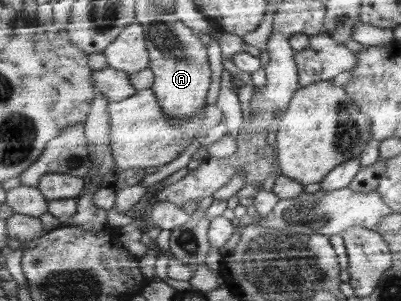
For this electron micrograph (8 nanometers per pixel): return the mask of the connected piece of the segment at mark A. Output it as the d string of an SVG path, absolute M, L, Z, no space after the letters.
M181 21L148 24L149 68L155 75L152 89L164 113L179 122L185 122L199 112L204 105L210 87L210 65L206 57L206 47L199 34Z

